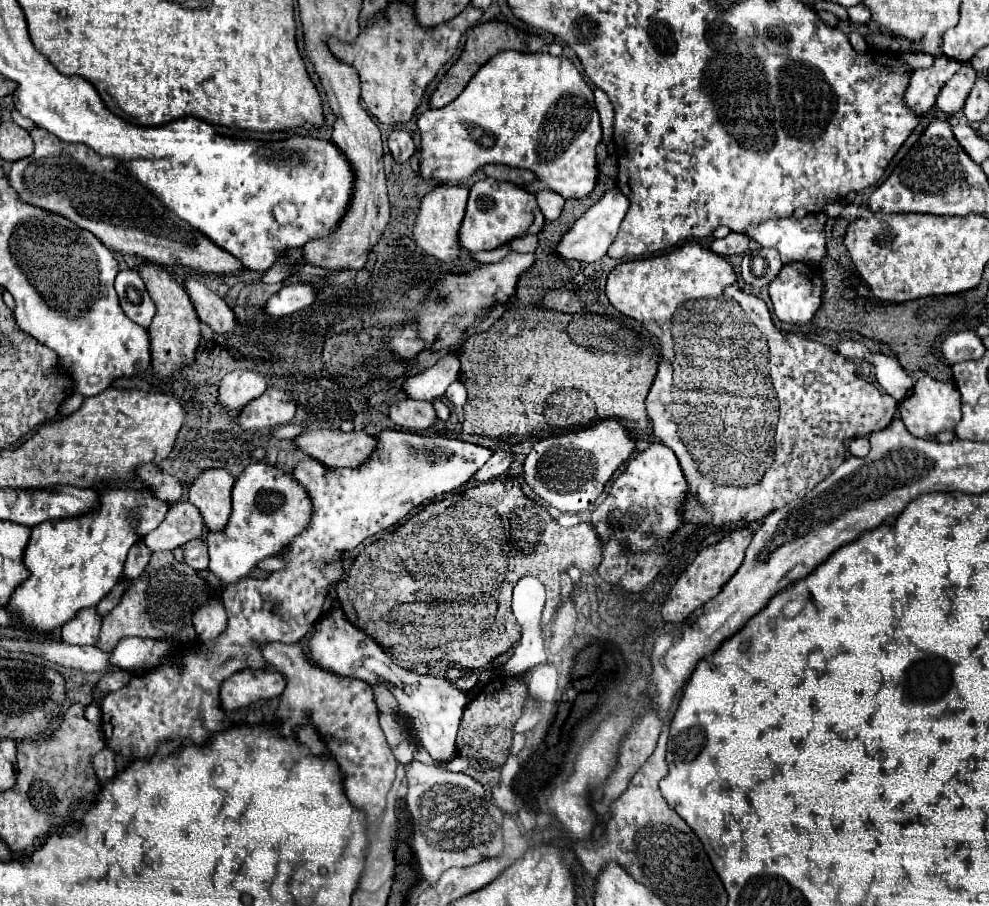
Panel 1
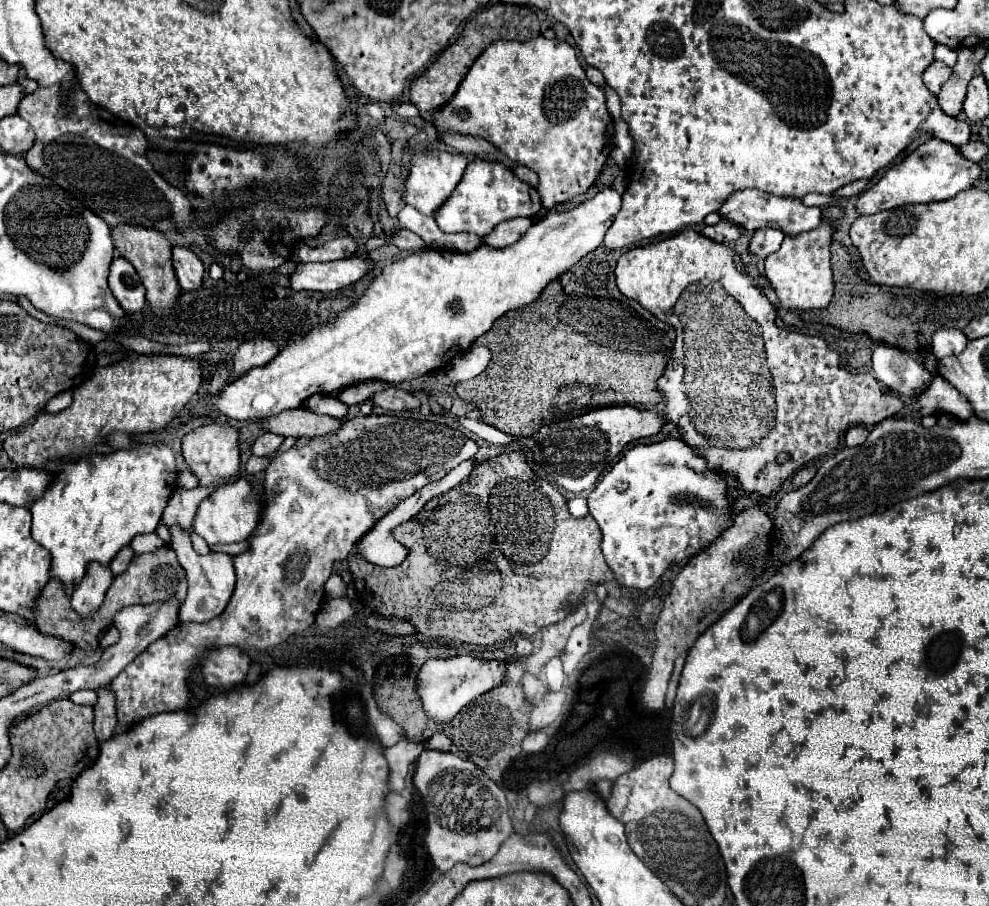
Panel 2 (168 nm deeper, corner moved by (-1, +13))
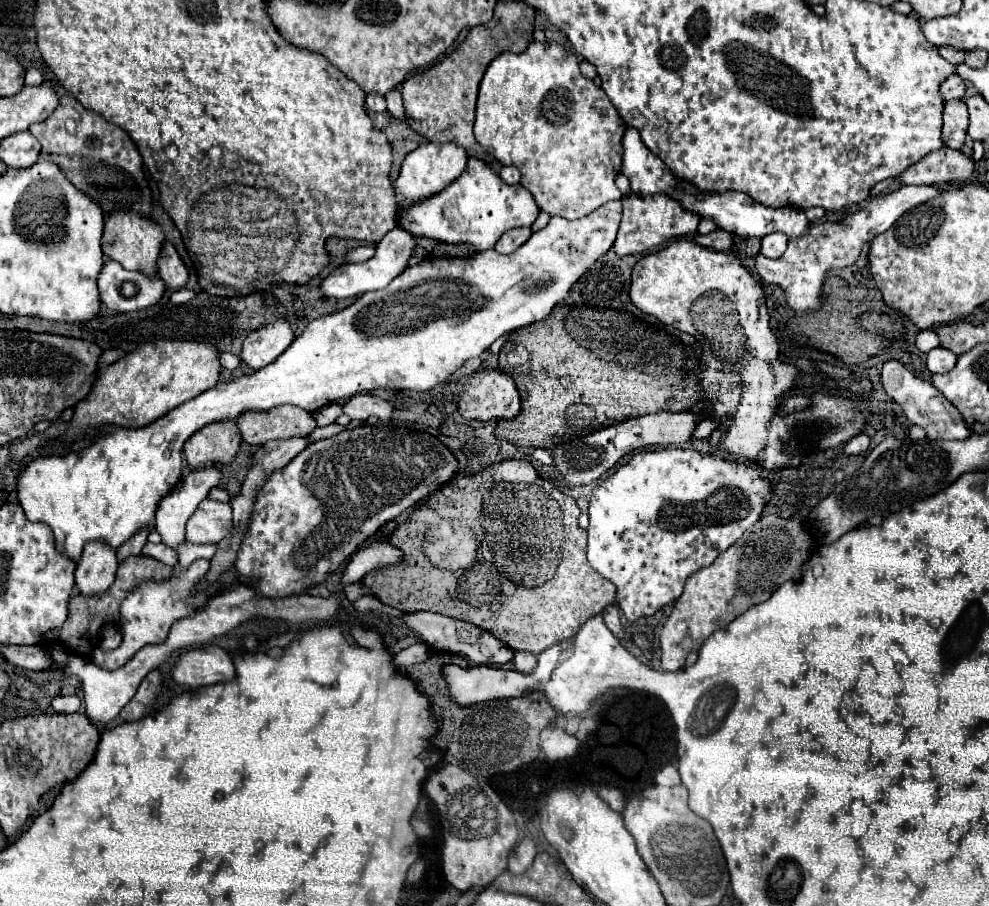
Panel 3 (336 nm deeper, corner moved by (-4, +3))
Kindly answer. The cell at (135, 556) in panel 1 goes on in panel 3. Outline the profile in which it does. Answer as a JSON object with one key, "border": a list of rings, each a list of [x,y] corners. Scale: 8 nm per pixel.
{"border":[[[146,543],[144,549],[142,549],[142,553],[148,555],[148,557],[158,559],[158,561],[170,565],[170,567],[174,567],[174,565],[178,563],[178,555],[176,555],[176,551],[174,551],[172,547],[168,547],[166,543],[158,543],[158,545],[154,545],[154,543]]]}

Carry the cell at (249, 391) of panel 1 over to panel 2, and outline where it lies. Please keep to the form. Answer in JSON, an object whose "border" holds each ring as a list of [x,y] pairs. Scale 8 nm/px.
{"border":[[[253,339],[239,345],[235,357],[233,357],[233,371],[237,375],[247,373],[253,367],[265,367],[269,361],[275,359],[279,351],[275,349],[273,341],[265,339]]]}

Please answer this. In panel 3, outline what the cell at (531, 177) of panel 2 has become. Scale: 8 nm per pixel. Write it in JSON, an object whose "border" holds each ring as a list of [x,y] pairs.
{"border":[[[502,167],[500,177],[502,177],[502,181],[508,183],[508,185],[518,185],[518,183],[520,183],[520,171],[518,171],[516,167]]]}

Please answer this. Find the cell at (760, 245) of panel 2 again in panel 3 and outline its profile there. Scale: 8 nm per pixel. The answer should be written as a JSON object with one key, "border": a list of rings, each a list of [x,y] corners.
{"border":[[[770,233],[770,235],[762,237],[762,249],[760,249],[760,253],[764,257],[778,259],[786,251],[786,245],[788,245],[788,237],[784,233]]]}

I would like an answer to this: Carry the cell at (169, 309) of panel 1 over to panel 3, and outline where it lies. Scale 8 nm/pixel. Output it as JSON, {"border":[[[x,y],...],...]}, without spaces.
{"border":[[[114,209],[104,219],[102,251],[108,259],[122,263],[126,269],[140,269],[146,275],[156,275],[156,259],[164,243],[162,229],[146,215],[138,215],[130,209]]]}

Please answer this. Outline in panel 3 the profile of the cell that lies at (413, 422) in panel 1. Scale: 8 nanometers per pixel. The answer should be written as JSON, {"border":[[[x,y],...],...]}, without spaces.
{"border":[[[352,395],[346,403],[342,403],[342,413],[354,421],[366,421],[370,415],[388,421],[392,417],[392,403],[374,395]]]}

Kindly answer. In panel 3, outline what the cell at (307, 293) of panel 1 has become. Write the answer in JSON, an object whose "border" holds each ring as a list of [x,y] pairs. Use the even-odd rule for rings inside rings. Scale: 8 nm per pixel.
{"border":[[[394,227],[390,233],[384,235],[384,239],[376,245],[376,249],[374,249],[374,245],[364,245],[364,247],[352,249],[348,253],[348,261],[352,261],[352,263],[346,263],[346,265],[338,267],[336,271],[332,271],[332,275],[328,279],[324,279],[322,291],[326,297],[346,299],[346,297],[360,297],[368,291],[384,289],[392,279],[396,279],[396,275],[400,275],[400,271],[404,271],[408,267],[414,249],[416,249],[416,239],[412,235],[406,235],[404,229]],[[358,261],[364,261],[364,263],[358,263]]]}

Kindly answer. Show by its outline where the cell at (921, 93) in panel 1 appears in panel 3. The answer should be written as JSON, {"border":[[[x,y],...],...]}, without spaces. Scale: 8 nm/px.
{"border":[[[950,75],[950,79],[946,79],[942,85],[940,85],[940,93],[946,101],[952,101],[952,99],[962,99],[964,93],[966,93],[966,81],[958,75]]]}

